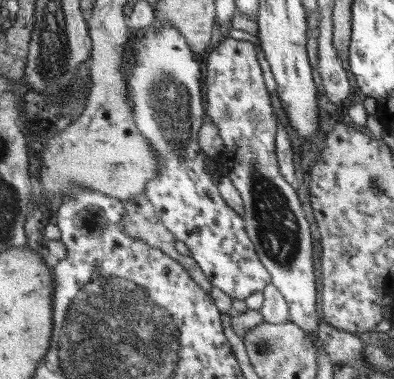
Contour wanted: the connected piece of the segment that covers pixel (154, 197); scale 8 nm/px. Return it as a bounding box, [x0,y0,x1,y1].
[131,25,273,300]

